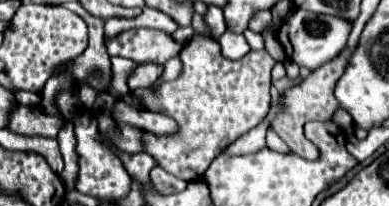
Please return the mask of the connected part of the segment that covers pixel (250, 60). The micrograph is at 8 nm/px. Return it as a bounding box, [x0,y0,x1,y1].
[132,37,276,181]

